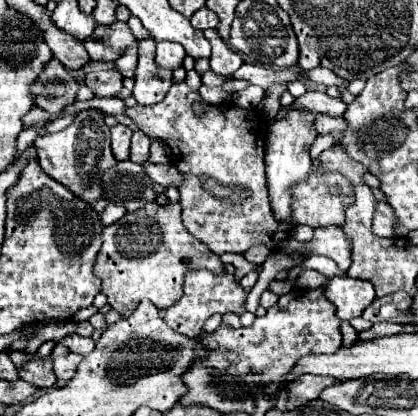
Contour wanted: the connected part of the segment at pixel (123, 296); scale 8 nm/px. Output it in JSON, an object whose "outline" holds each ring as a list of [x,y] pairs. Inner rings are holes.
{"outline":[[[145,204],[139,212],[127,212],[121,220],[103,228],[103,246],[95,262],[95,274],[103,280],[103,294],[107,296],[111,308],[115,308],[123,318],[131,316],[141,300],[153,302],[157,308],[169,308],[183,296],[185,274],[193,270],[207,270],[215,276],[225,272],[225,264],[217,254],[213,254],[207,244],[199,242],[181,222],[179,204]]]}

